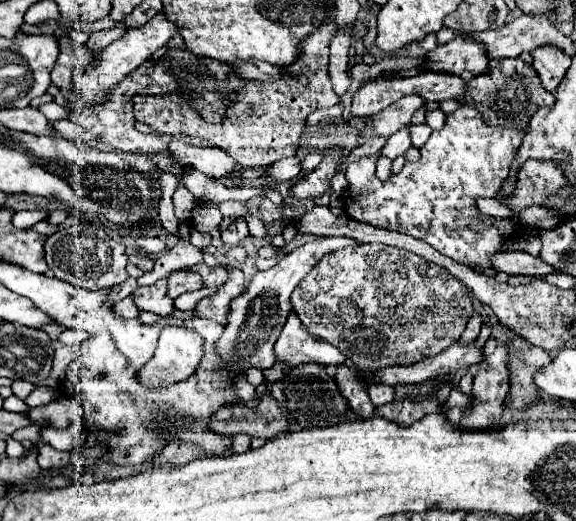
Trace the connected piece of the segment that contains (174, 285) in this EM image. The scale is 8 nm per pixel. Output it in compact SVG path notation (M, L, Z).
M189 267L187 269L179 269L179 271L173 271L169 275L169 287L167 287L167 295L171 299L177 299L179 295L187 293L187 291L197 291L203 287L201 283L201 275L193 273Z

